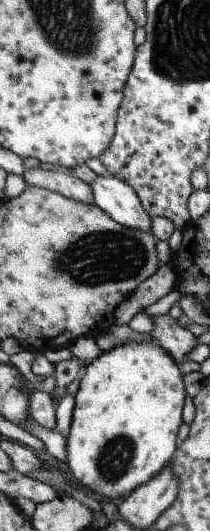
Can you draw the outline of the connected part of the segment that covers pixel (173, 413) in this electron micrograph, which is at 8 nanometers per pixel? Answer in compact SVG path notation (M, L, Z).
M154 339L148 341L131 341L125 344L118 343L110 350L102 352L94 361L86 366L86 373L80 379L79 389L75 394L75 406L71 418L70 433L67 438L67 463L72 475L73 481L78 483L85 491L91 490L100 494L103 499L115 501L119 497L127 497L134 489L147 484L152 477L162 471L164 466L168 466L174 458L176 447L176 435L182 425L182 407L186 399L186 390L184 390L184 380L182 373L177 366L177 361Z

